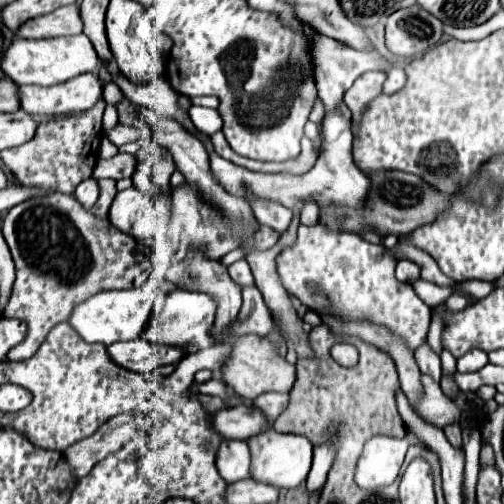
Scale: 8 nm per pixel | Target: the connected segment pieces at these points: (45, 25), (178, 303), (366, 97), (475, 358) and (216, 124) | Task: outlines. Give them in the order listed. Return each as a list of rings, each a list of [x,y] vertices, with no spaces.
[[[65,5],[55,9],[53,13],[33,17],[25,21],[17,35],[25,39],[37,39],[37,37],[63,37],[63,35],[77,35],[83,31],[83,21],[79,15],[77,5]]]
[[[177,287],[175,291],[171,291],[167,295],[163,311],[159,315],[153,315],[149,319],[145,331],[141,333],[141,339],[151,341],[151,343],[163,343],[163,345],[173,345],[173,347],[183,347],[191,339],[207,335],[211,331],[213,319],[215,319],[215,311],[217,311],[217,303],[207,293],[187,291],[187,289],[179,289]]]
[[[367,71],[367,73],[363,73],[363,75],[353,83],[353,87],[343,95],[343,101],[345,101],[347,107],[351,109],[353,119],[361,119],[361,113],[363,113],[365,105],[367,105],[373,97],[381,95],[383,81],[385,81],[385,73],[383,73],[383,71]]]
[[[469,351],[463,355],[463,359],[457,361],[459,367],[463,367],[465,373],[471,373],[471,371],[479,371],[481,367],[487,365],[487,355],[483,351]]]
[[[191,105],[189,107],[189,117],[195,123],[195,127],[207,135],[213,135],[215,131],[221,129],[221,119],[217,109],[209,109],[209,107],[197,107]]]

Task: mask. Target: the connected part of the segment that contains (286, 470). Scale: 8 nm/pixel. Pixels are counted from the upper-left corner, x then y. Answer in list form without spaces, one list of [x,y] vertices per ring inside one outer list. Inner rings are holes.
[[[269,427],[257,437],[249,437],[247,445],[251,451],[251,479],[287,489],[297,487],[301,481],[307,479],[313,455],[313,445],[307,437],[293,433],[279,433],[273,427]]]

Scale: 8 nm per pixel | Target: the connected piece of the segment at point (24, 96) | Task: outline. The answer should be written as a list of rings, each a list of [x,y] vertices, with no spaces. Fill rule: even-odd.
[[[83,73],[65,85],[19,87],[21,109],[29,115],[67,115],[91,109],[101,97],[101,81],[93,73]]]

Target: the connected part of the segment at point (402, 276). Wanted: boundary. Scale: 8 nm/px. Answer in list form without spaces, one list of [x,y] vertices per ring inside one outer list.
[[[399,261],[399,263],[397,263],[397,271],[395,271],[395,275],[397,275],[399,281],[411,283],[411,281],[419,279],[421,269],[419,269],[419,265],[413,263],[413,261]]]

